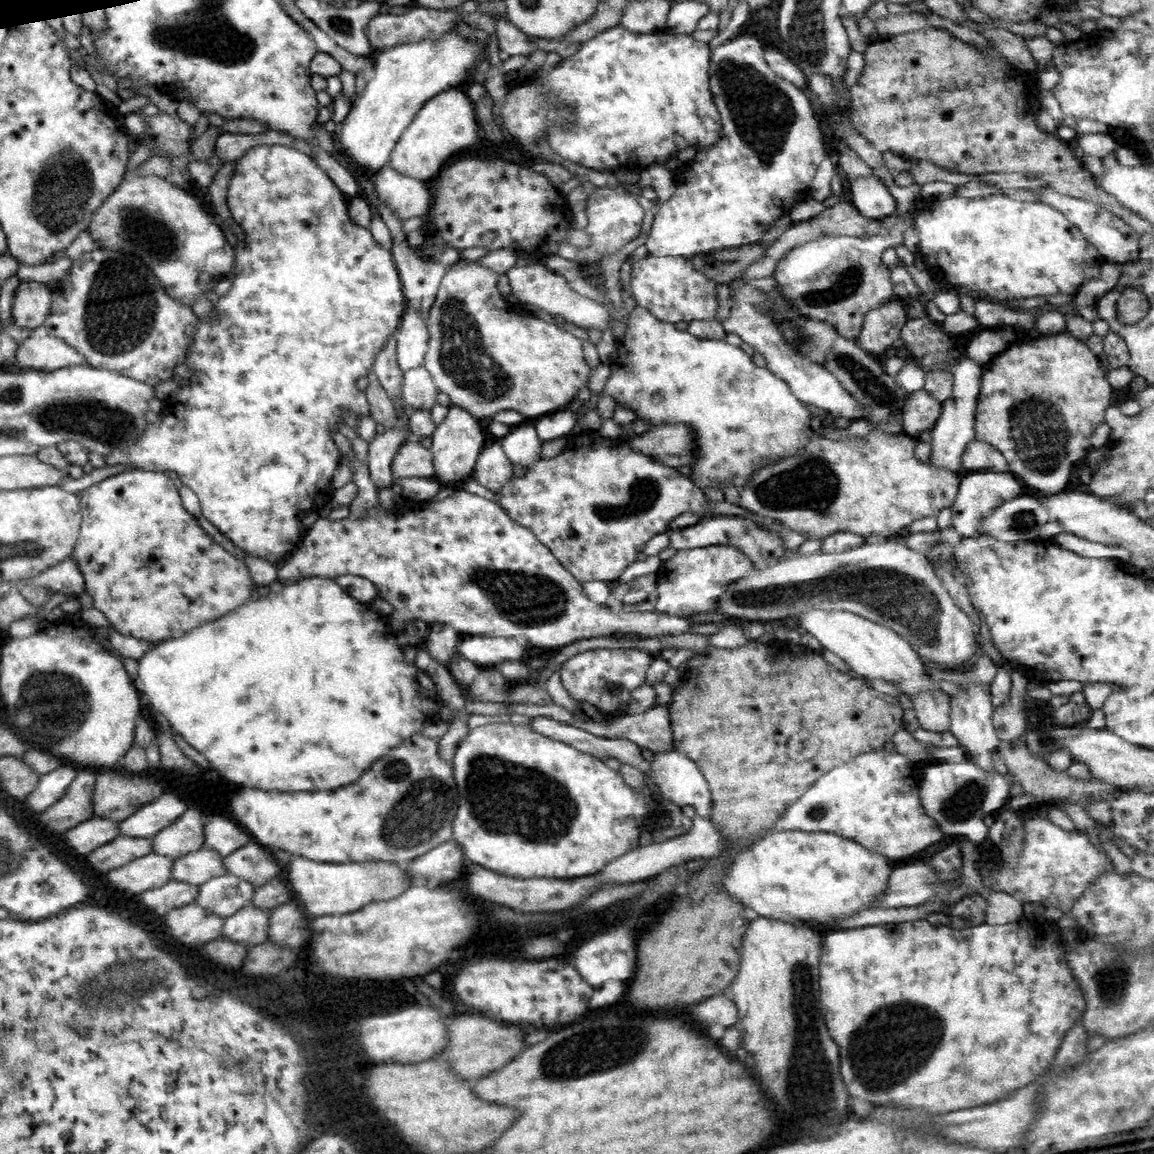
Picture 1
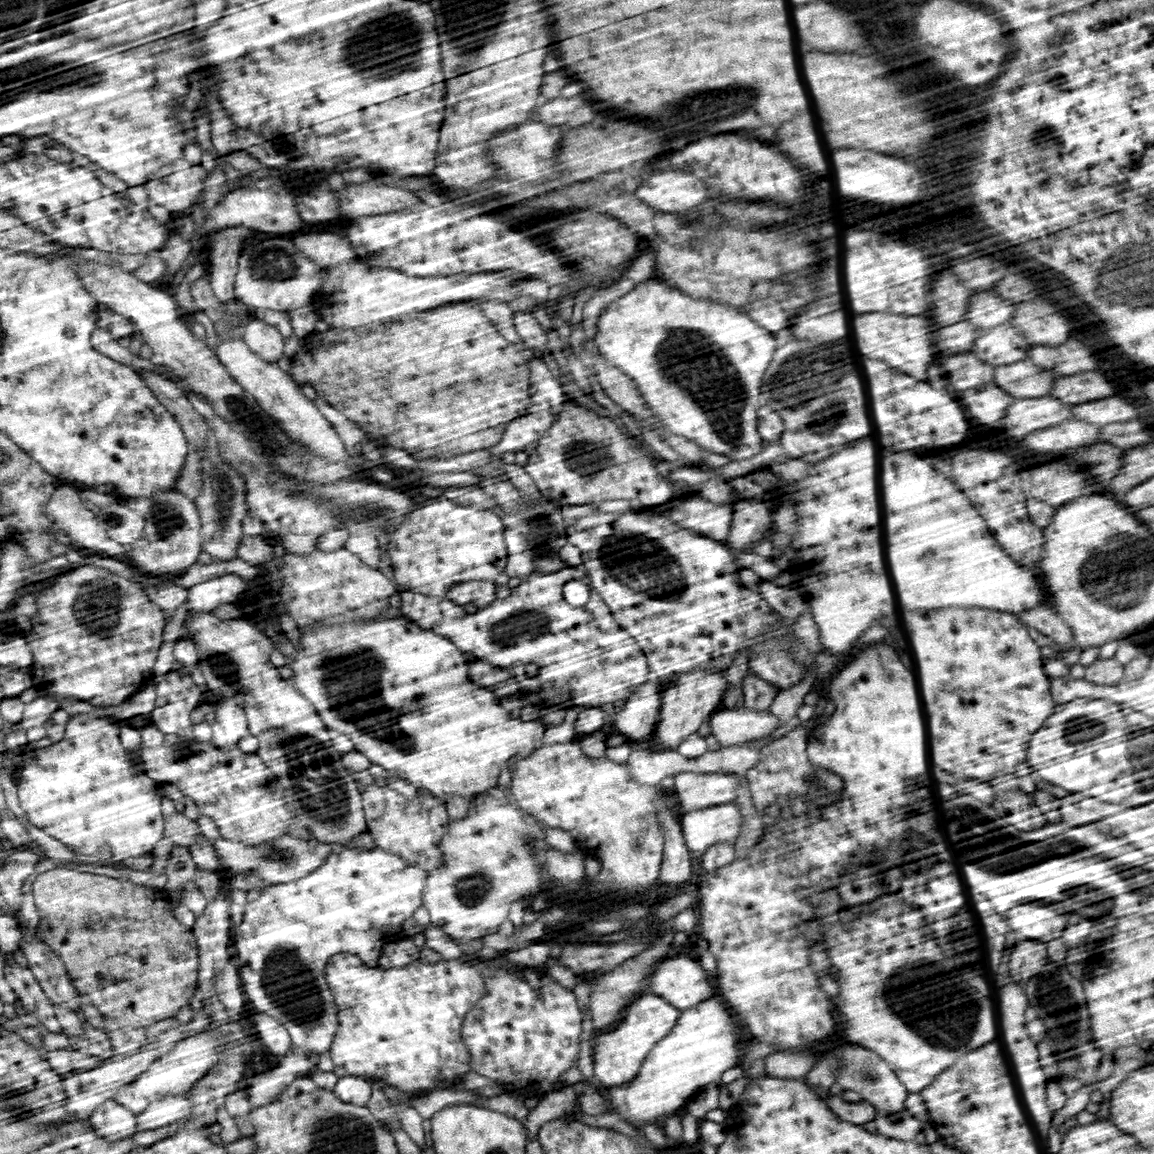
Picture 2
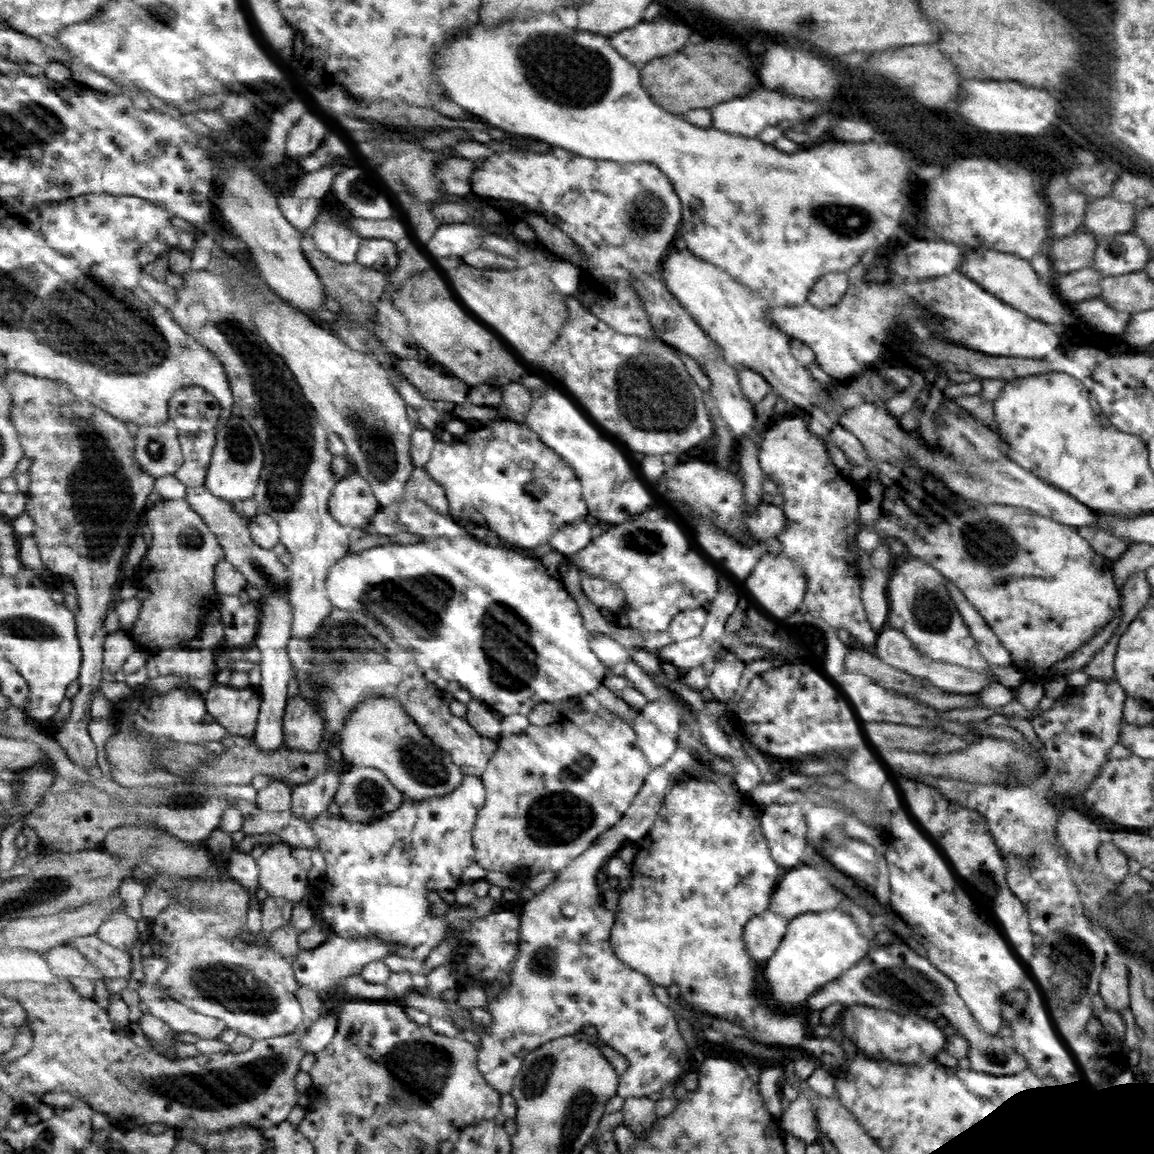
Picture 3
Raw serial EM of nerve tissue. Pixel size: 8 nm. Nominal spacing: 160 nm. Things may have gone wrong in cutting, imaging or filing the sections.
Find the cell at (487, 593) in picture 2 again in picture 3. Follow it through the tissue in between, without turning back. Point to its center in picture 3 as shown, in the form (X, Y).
(572, 539)

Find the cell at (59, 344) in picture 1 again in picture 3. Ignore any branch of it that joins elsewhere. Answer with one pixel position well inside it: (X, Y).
(1152, 855)

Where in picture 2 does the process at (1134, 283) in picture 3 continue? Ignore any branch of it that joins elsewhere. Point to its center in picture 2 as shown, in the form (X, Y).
(1022, 380)

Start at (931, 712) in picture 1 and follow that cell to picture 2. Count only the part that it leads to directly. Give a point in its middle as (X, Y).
(264, 339)

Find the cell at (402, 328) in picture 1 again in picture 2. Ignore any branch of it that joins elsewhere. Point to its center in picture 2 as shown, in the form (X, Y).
(703, 829)

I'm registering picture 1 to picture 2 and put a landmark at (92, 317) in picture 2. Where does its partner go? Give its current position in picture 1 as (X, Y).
(1110, 717)

